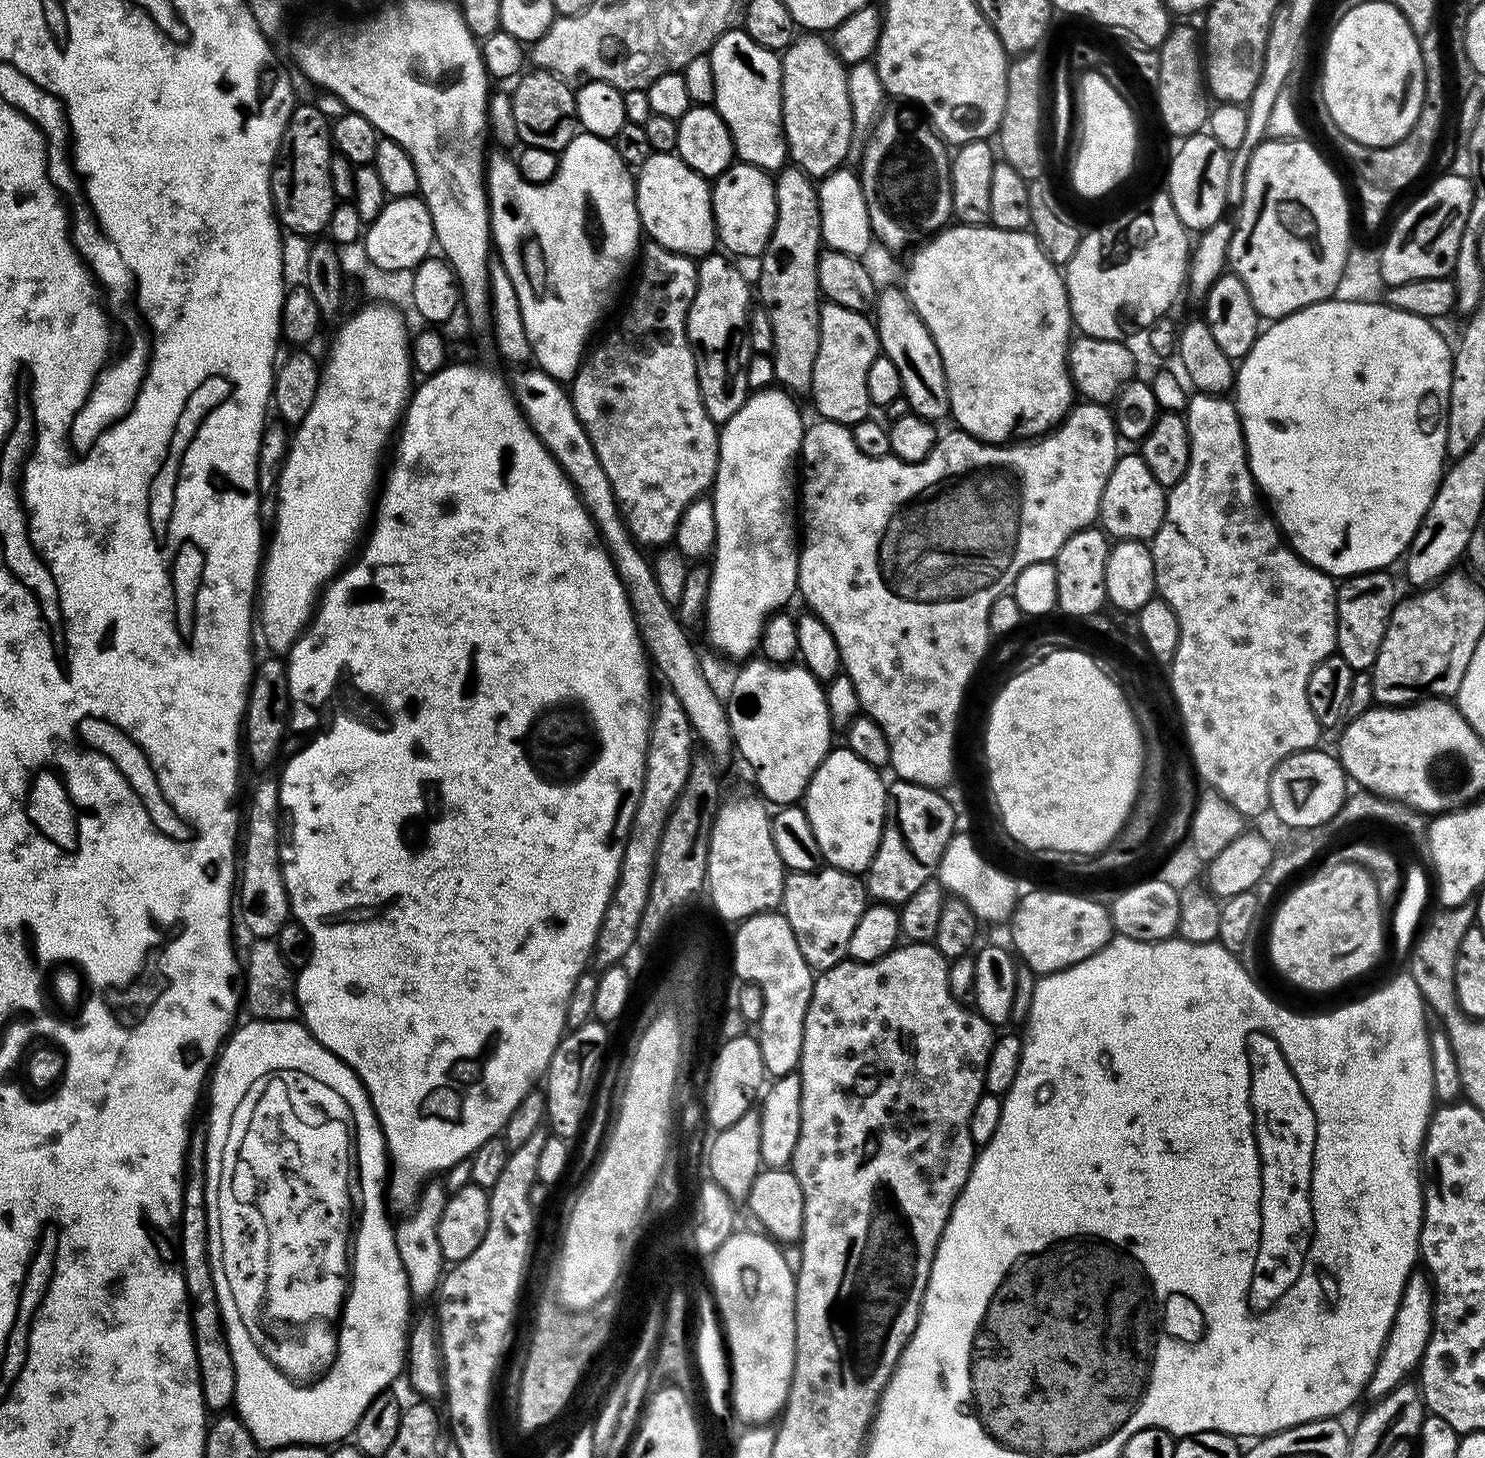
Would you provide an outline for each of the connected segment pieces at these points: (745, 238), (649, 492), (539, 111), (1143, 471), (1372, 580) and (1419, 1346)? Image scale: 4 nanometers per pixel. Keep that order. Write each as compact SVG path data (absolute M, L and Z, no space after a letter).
M733 162L721 176L715 177L711 185L712 190L712 213L716 219L716 234L721 245L729 248L727 251L733 257L753 256L759 257L768 244L770 234L774 230L776 221L776 181L765 169L746 164Z
M648 242L643 245L642 251L639 253L639 264L640 281L637 282L636 289L632 292L632 300L636 304L625 306L624 313L621 314L620 321L616 324L616 329L605 338L605 356L596 352L592 356L592 361L590 361L590 356L587 362L581 363L579 372L571 381L570 395L578 418L602 462L602 470L606 470L606 478L610 478L610 486L616 495L616 503L620 505L620 515L624 517L624 523L628 525L633 540L641 546L649 544L652 550L656 550L661 546L668 546L673 543L676 524L680 520L680 515L684 513L684 508L691 500L703 497L713 487L716 478L716 463L720 457L720 433L718 425L712 421L710 414L706 414L706 406L702 402L702 396L698 390L694 354L690 350L688 335L684 329L684 323L688 317L688 307L692 305L692 299L696 293L697 261L691 256L683 256L677 252L666 250L661 244Z
M525 71L515 81L516 89L511 89L510 92L518 141L530 148L541 148L559 154L576 137L578 131L576 93L569 81L552 72L531 71Z
M1138 454L1121 455L1116 461L1112 473L1106 478L1106 486L1100 499L1100 515L1098 524L1109 537L1116 540L1151 541L1162 526L1168 492L1154 474L1150 474L1150 466Z
M1388 570L1359 572L1343 577L1336 585L1336 652L1352 667L1353 672L1369 671L1378 658L1378 650L1382 646L1382 638L1390 622L1390 614L1398 603L1396 584L1390 573Z
M1413 1270L1406 1278L1406 1286L1402 1290L1402 1298L1398 1302L1398 1310L1394 1314L1394 1322L1388 1331L1386 1342L1382 1346L1382 1354L1376 1363L1374 1374L1370 1378L1366 1392L1372 1398L1384 1396L1390 1390L1394 1390L1400 1384L1409 1379L1408 1376L1417 1371L1421 1360L1424 1359L1424 1351L1432 1337L1432 1322L1436 1297L1434 1284L1427 1271Z

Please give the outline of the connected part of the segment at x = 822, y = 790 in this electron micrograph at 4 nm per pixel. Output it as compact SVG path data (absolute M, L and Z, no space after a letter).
M847 746L838 748L829 751L826 759L820 763L818 770L812 775L808 790L804 793L802 807L810 818L814 838L818 838L821 857L833 868L860 874L872 865L872 859L880 845L880 835L884 829L886 784L885 781L880 781L881 773L866 762L862 762L858 754L854 754Z

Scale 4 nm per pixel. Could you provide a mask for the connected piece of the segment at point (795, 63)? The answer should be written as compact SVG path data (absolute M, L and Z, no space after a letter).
M800 35L780 56L780 120L784 124L784 141L788 143L791 163L801 168L807 176L823 178L847 161L844 159L852 148L854 125L848 93L848 68L823 35Z

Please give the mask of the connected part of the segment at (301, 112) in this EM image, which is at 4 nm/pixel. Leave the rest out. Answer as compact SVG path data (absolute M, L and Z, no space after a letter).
M297 103L272 162L272 206L277 221L287 231L316 238L327 229L338 203L330 182L332 155L330 116L312 104Z

